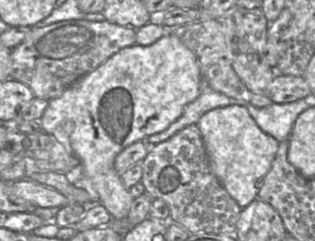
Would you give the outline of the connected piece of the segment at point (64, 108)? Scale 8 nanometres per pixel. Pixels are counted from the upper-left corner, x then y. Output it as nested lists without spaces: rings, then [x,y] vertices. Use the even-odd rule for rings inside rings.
[[[174,34],[161,37],[148,46],[134,44],[122,48],[93,71],[79,78],[60,97],[49,100],[40,118],[44,132],[53,135],[68,152],[72,152],[83,167],[84,177],[97,194],[97,200],[113,219],[123,219],[134,200],[122,182],[114,162],[116,156],[130,144],[165,130],[182,114],[186,105],[200,94],[201,73],[195,54]]]

